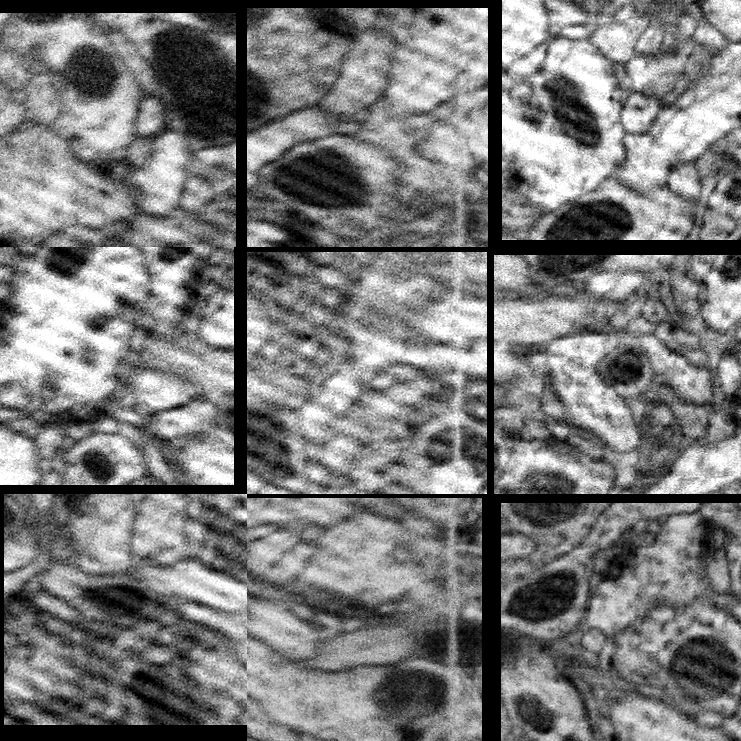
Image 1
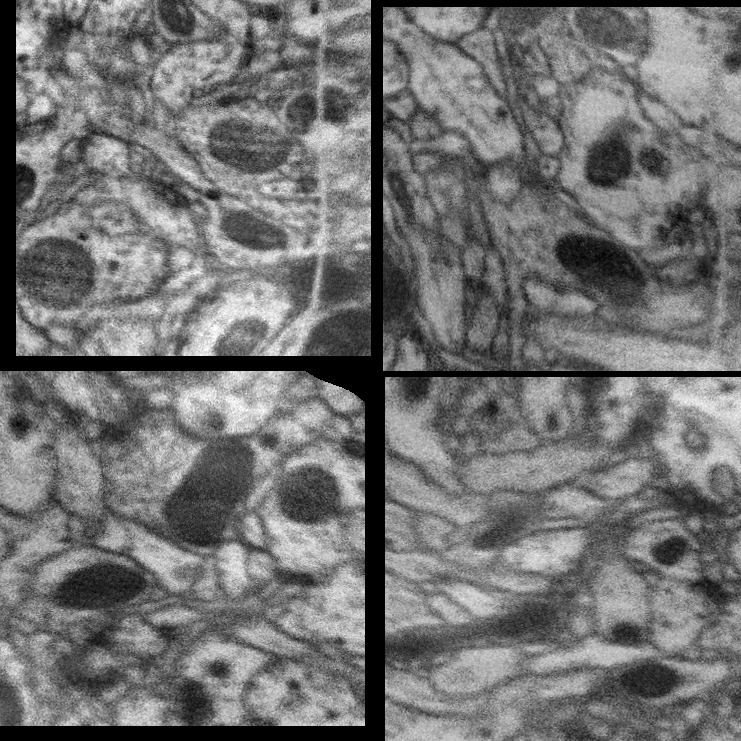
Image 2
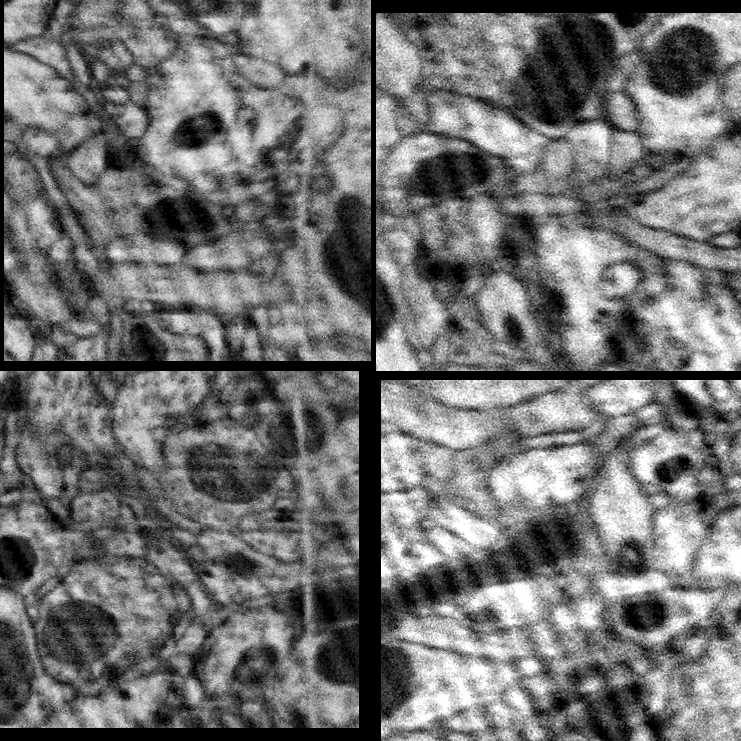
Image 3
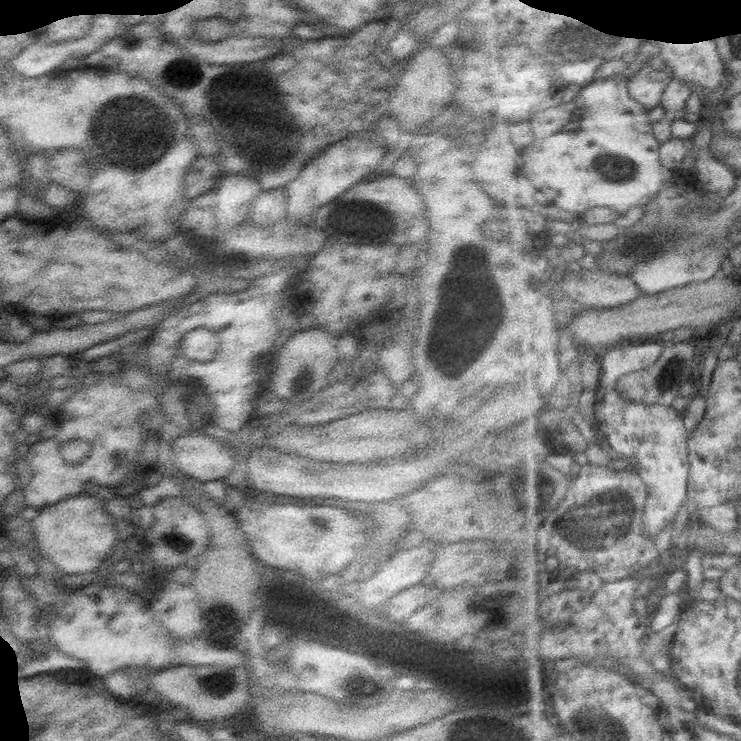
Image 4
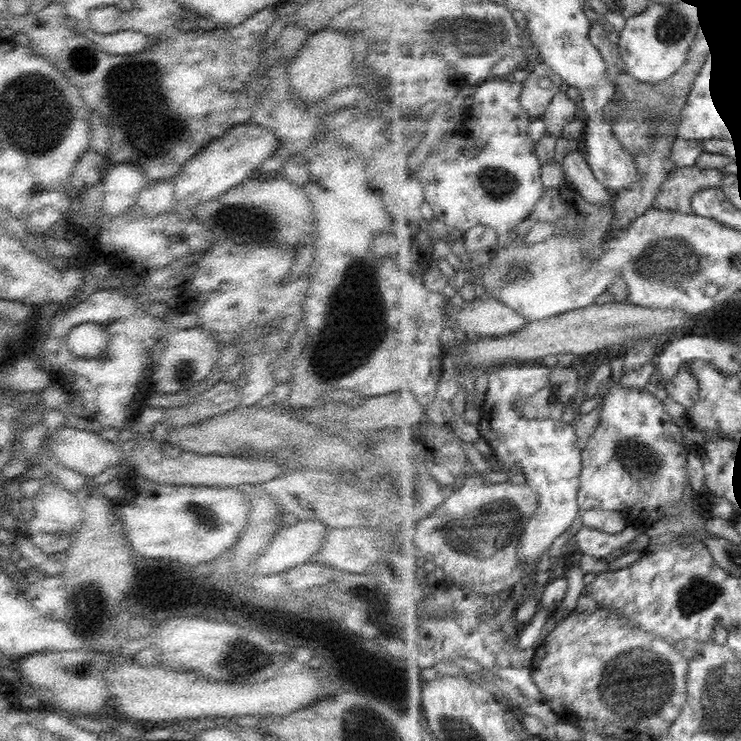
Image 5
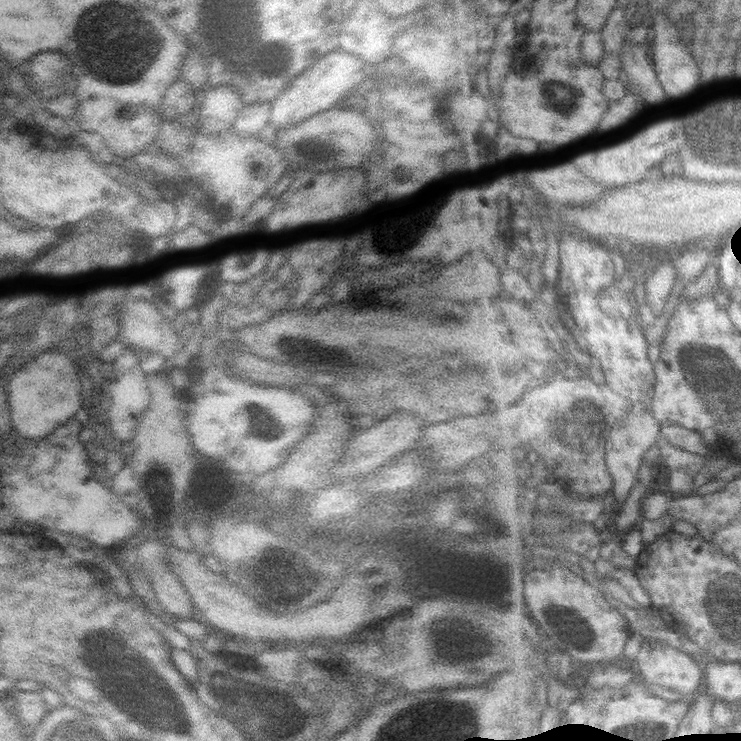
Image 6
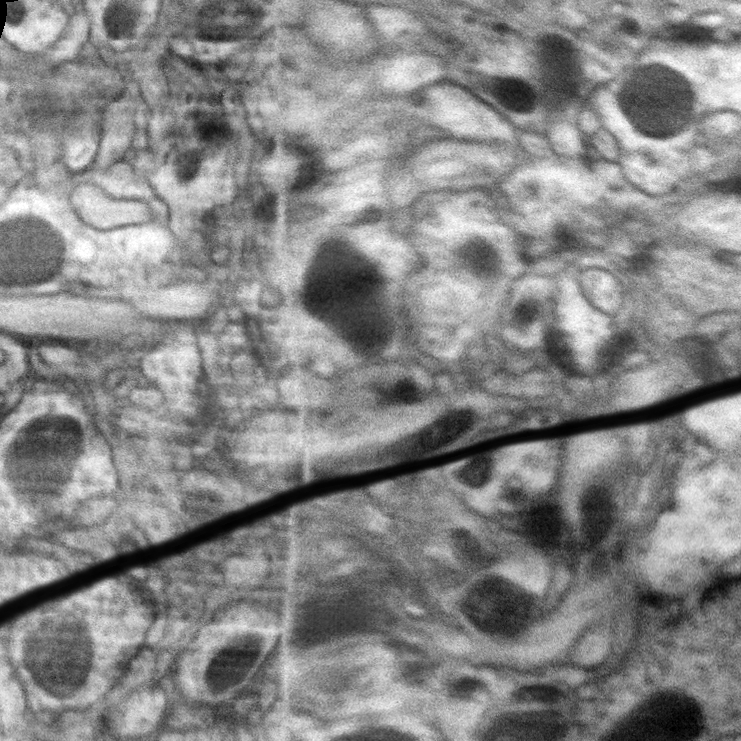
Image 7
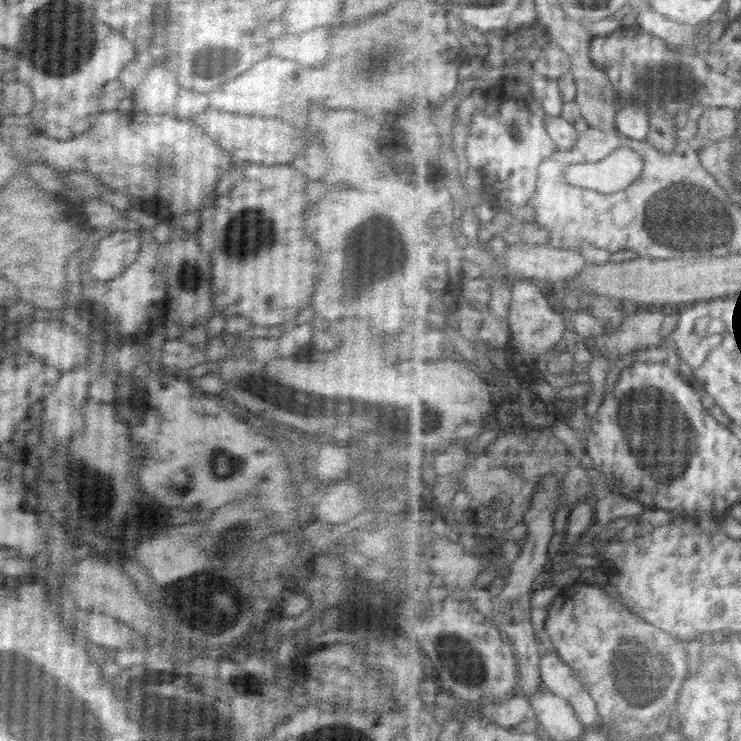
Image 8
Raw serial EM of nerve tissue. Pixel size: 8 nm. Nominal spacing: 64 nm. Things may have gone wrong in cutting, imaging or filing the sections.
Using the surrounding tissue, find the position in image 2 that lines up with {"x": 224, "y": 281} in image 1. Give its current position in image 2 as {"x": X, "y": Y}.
{"x": 162, "y": 698}

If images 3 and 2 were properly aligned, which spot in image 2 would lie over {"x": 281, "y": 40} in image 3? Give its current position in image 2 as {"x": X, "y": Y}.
{"x": 678, "y": 87}

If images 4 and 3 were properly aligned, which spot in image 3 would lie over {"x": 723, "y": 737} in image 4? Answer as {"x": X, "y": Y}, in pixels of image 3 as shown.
{"x": 140, "y": 684}

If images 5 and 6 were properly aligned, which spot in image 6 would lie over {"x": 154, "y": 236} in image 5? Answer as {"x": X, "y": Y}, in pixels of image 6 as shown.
{"x": 239, "y": 169}

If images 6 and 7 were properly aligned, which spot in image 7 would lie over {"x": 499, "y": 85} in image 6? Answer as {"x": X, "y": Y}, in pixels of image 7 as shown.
{"x": 241, "y": 150}

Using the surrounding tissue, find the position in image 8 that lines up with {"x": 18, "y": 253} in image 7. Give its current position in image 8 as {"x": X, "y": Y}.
{"x": 690, "y": 218}

